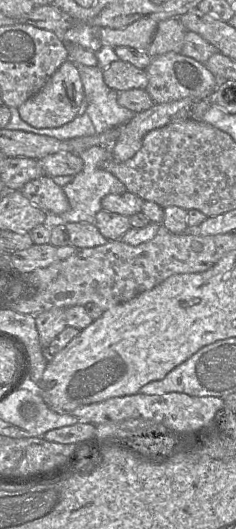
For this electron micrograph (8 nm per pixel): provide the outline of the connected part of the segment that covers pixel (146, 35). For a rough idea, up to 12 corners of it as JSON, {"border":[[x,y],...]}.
{"border":[[144,18],[122,29],[102,28],[103,46],[147,52],[156,21]]}

